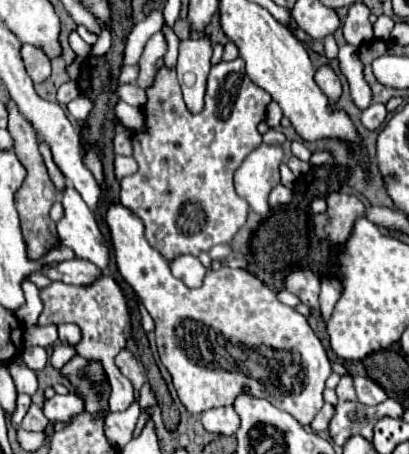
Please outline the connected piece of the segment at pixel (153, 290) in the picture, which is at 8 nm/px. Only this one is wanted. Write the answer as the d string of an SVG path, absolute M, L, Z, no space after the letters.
M121 204L109 206L107 224L113 240L117 270L133 286L139 300L155 320L159 358L173 378L181 404L191 414L201 414L215 406L229 406L241 392L241 386L247 386L253 396L267 398L277 408L289 412L303 426L313 420L315 412L323 406L321 394L325 380L331 374L331 362L305 316L281 304L273 290L243 268L221 268L217 272L209 270L199 288L187 288L185 282L171 274L169 264L161 258L161 252L145 240L141 220L127 208Z

